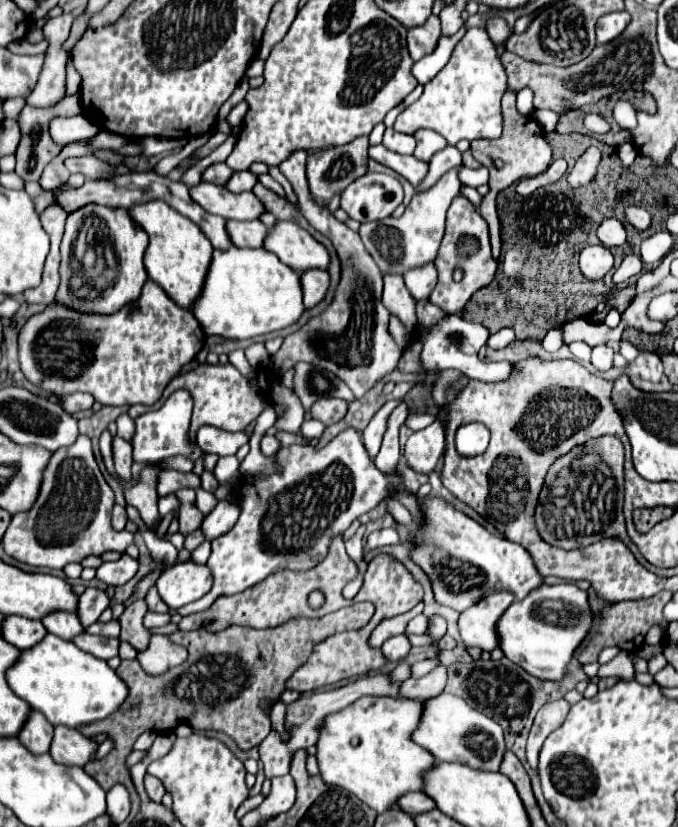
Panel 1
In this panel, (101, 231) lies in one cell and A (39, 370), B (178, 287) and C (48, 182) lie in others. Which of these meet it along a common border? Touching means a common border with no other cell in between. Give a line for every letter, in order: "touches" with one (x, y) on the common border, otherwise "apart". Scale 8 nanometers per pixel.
A: touches (101, 314)
B: touches (147, 240)
C: apart

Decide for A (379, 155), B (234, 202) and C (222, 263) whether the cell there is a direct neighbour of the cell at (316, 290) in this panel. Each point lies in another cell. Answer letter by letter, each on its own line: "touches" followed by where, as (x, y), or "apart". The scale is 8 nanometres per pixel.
A: apart
B: apart
C: touches (301, 291)

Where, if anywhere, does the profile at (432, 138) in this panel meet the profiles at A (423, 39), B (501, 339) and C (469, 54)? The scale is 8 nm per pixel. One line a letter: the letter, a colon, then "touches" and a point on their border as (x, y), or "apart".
A: apart
B: apart
C: touches (434, 131)

